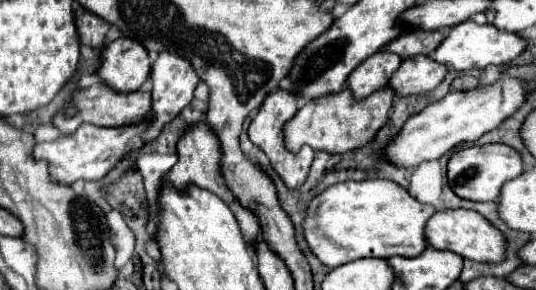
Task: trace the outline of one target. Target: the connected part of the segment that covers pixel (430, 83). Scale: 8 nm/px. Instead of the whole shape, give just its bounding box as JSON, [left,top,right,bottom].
[389,55,449,95]

